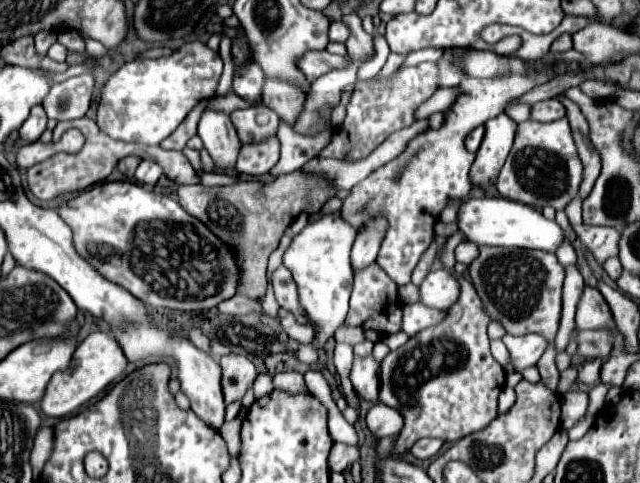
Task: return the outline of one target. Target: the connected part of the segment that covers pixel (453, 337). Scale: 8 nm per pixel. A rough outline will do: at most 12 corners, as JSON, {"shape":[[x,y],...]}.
{"shape":[[461,285],[439,325],[381,361],[379,401],[401,411],[393,449],[449,443],[497,417],[505,371],[489,317]]}

